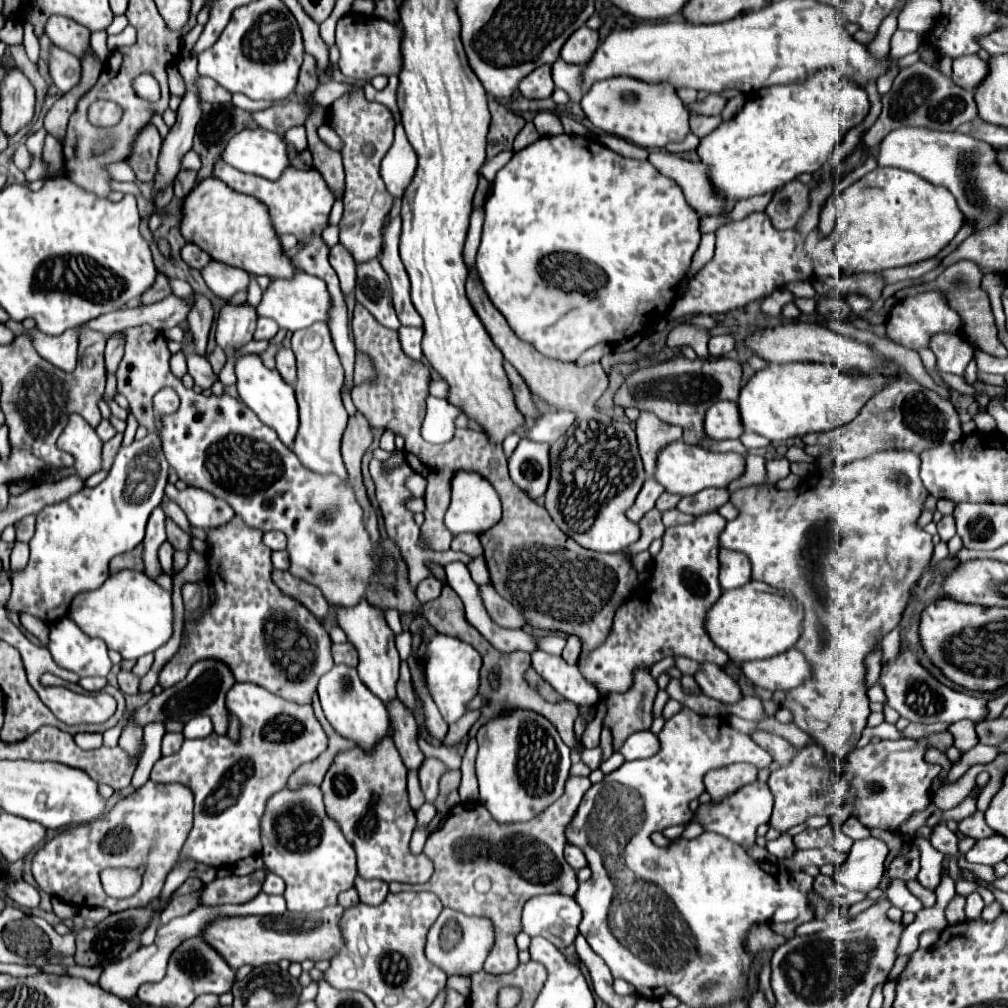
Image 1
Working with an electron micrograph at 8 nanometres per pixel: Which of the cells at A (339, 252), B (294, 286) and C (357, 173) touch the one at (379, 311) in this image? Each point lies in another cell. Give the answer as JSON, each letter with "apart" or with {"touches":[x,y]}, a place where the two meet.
{"A":{"touches":[355,276]},"B":"apart","C":{"touches":[367,260]}}

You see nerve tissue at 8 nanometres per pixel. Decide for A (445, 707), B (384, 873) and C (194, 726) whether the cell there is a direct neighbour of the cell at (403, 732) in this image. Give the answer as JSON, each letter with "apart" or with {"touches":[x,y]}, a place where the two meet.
{"A":"apart","B":{"touches":[398,752]},"C":"apart"}

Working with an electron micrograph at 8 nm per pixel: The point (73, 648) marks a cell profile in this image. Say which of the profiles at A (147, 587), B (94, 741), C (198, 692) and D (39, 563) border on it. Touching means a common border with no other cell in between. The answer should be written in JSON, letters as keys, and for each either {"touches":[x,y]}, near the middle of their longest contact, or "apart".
{"A":{"touches":[87,634]},"B":"apart","C":"apart","D":{"touches":[57,619]}}

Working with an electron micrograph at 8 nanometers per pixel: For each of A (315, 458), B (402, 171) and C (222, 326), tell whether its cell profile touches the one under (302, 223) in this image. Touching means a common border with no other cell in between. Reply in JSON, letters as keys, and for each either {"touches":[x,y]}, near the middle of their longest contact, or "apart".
{"A":{"touches":[337,354]},"B":"apart","C":"apart"}

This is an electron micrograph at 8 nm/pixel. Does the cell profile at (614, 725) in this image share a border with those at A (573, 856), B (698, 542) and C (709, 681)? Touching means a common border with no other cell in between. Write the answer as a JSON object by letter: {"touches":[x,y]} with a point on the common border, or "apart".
{"A":"apart","B":{"touches":[631,683]},"C":"apart"}

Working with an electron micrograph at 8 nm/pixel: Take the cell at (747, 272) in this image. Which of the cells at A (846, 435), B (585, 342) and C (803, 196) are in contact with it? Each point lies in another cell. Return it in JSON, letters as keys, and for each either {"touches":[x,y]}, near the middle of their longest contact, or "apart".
{"A":"apart","B":{"touches":[672,306]},"C":{"touches":[770,220]}}

